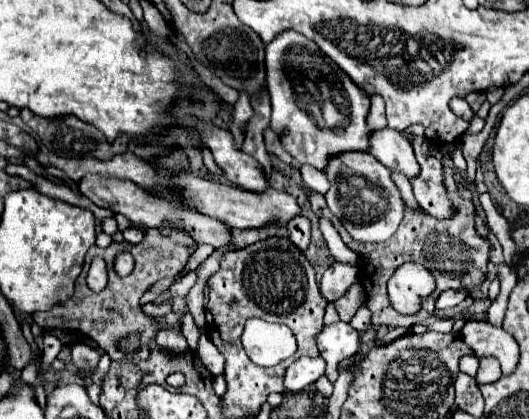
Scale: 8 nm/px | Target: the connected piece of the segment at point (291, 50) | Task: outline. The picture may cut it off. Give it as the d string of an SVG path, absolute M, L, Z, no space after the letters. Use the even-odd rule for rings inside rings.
M296 31L280 33L266 45L266 87L272 101L270 127L280 137L282 147L300 165L312 165L318 171L326 171L326 161L334 157L334 153L368 151L368 137L372 133L366 123L370 95L358 89L358 85L354 85L354 81L346 77L330 57L318 51L314 41ZM326 81L330 83L330 89L320 91ZM324 105L334 105L342 115L334 127L324 121Z

